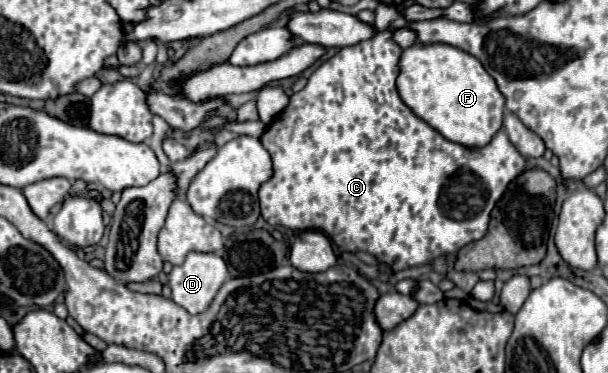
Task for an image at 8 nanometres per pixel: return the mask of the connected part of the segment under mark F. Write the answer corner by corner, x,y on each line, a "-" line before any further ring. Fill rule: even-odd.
413,44
401,54
401,74
397,78
401,100
429,126
433,126
447,140
481,148
503,126
505,96
499,92
495,80
487,74
483,64
449,44

